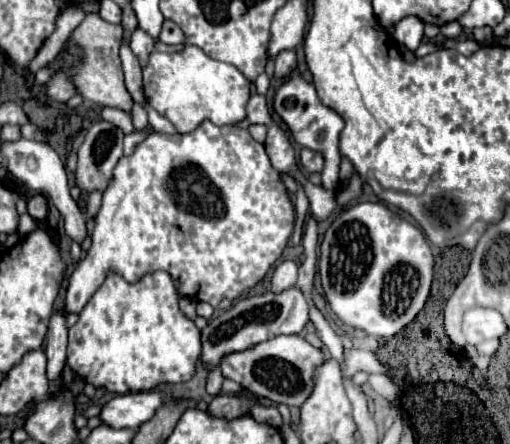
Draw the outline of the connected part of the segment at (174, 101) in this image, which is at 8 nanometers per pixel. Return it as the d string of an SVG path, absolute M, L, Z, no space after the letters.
M185 45L181 53L153 51L149 65L143 69L143 87L147 103L163 117L167 117L179 133L195 131L203 121L215 125L237 125L247 113L249 81L239 69L223 61L207 57L199 47Z

